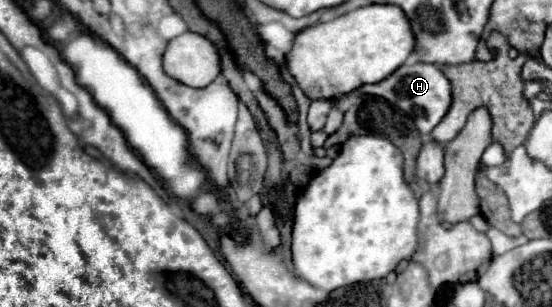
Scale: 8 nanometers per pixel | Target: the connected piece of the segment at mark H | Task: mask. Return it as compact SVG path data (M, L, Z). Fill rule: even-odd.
M417 62L417 64L411 64L411 66L403 64L385 80L377 82L377 84L365 84L365 86L357 88L355 92L351 92L351 96L361 96L361 94L381 96L387 102L399 106L415 122L415 126L419 128L421 134L429 134L441 122L441 118L447 114L447 110L451 106L451 84L449 84L449 80L443 76L439 66L425 64L425 62Z

